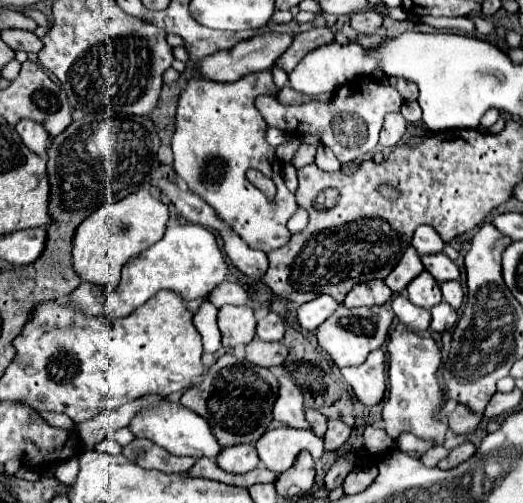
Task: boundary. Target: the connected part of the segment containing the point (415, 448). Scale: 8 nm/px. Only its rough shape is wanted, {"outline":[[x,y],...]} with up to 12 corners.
{"outline":[[401,434],[397,448],[411,456],[421,456],[433,442],[413,434]]}

